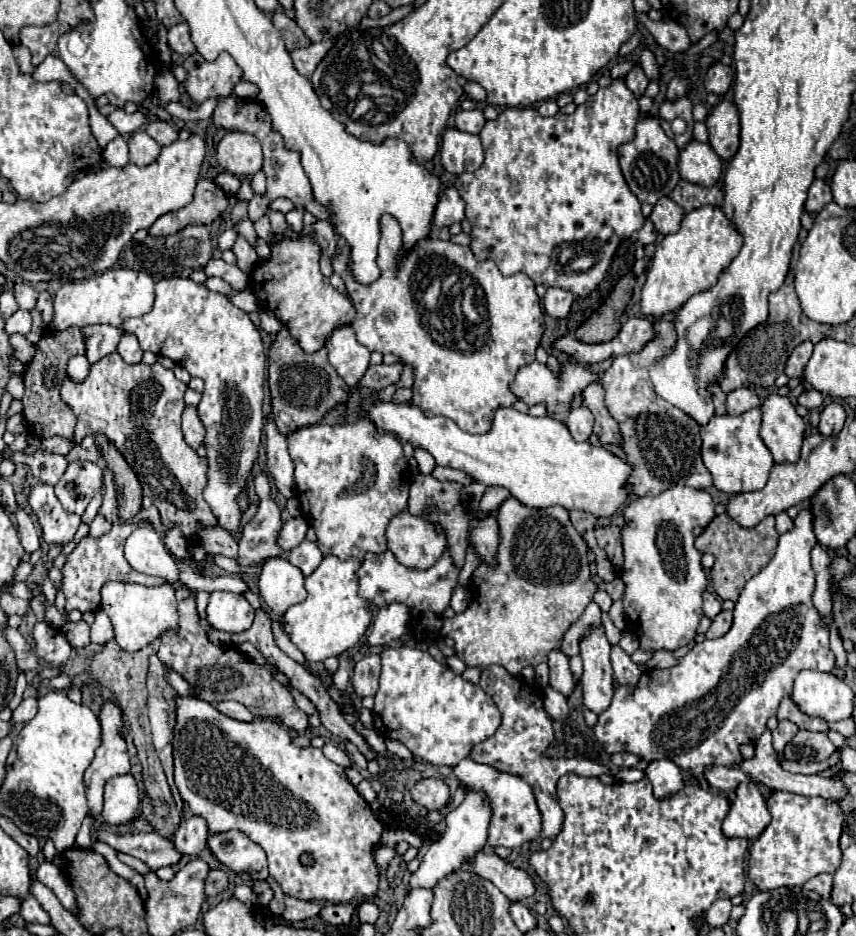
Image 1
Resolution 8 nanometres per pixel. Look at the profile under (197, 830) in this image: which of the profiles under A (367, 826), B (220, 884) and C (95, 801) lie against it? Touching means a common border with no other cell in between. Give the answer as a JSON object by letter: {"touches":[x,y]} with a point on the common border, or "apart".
{"A":{"touches":[205,820]},"B":"apart","C":"apart"}

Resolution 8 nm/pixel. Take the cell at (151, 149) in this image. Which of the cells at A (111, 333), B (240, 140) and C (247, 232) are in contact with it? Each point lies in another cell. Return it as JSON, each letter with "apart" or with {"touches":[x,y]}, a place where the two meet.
{"A":"apart","B":"apart","C":"apart"}

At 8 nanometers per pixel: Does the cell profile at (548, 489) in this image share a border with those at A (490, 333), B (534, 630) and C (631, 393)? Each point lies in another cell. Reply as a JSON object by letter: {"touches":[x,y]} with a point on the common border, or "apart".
{"A":{"touches":[456,422]},"B":{"touches":[538,507]},"C":{"touches":[629,476]}}

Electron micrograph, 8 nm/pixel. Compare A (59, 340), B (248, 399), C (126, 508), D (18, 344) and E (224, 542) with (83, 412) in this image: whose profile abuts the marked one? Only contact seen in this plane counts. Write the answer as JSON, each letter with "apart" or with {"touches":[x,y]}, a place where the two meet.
{"A":{"touches":[65,402]},"B":{"touches":[203,493]},"C":{"touches":[123,458]},"D":"apart","E":{"touches":[197,528]}}

